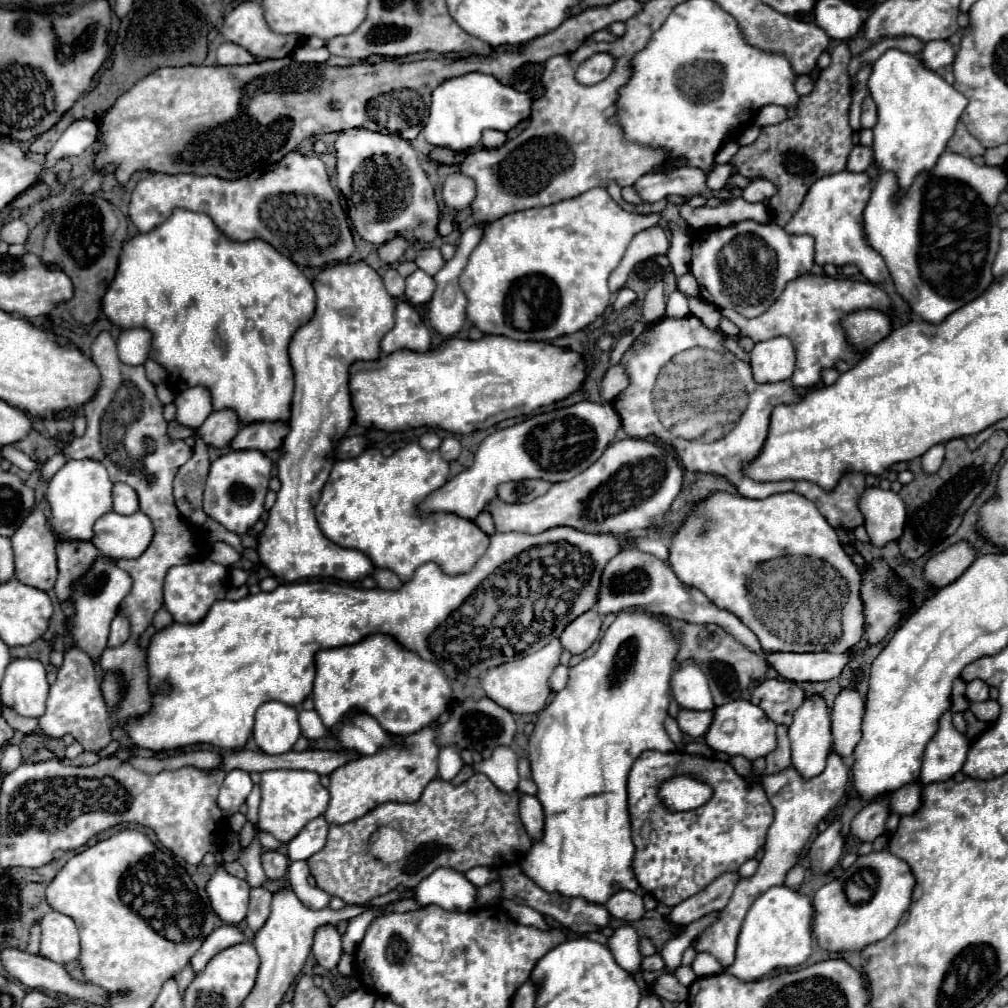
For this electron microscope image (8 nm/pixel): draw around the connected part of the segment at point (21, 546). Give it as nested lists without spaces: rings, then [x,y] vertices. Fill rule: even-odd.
[[[35,506],[31,514],[25,518],[25,522],[19,526],[19,530],[11,536],[13,552],[15,552],[15,576],[33,588],[39,590],[51,590],[55,586],[57,578],[57,562],[55,562],[55,540],[51,538],[47,530],[47,520],[45,514]]]

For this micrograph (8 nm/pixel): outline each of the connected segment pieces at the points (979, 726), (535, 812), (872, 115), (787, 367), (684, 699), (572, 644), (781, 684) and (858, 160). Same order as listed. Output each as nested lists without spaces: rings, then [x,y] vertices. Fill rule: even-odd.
[[[967,710],[967,712],[964,712],[963,715],[968,723],[968,732],[966,737],[972,741],[980,735],[981,731],[984,732],[988,725],[975,718],[975,716],[973,716],[969,710]]]
[[[521,794],[519,796],[519,816],[527,830],[527,834],[535,840],[543,830],[543,808],[535,796]]]
[[[867,94],[867,98],[863,100],[863,106],[861,106],[861,126],[873,128],[875,122],[877,122],[877,108],[875,108],[871,94]]]
[[[771,338],[757,342],[751,350],[753,378],[759,384],[789,380],[795,368],[795,348],[789,338]]]
[[[695,662],[681,664],[671,676],[671,690],[681,708],[687,710],[715,710],[711,690],[707,686],[707,676],[695,666]],[[693,668],[693,670],[685,670]]]
[[[589,610],[575,618],[559,636],[561,646],[569,650],[571,654],[583,654],[591,648],[591,644],[597,640],[601,630],[601,616],[595,610]]]
[[[763,680],[753,688],[751,702],[757,704],[775,724],[789,726],[795,710],[805,702],[805,692],[791,680]]]
[[[855,146],[847,160],[847,170],[865,172],[873,164],[873,150],[867,146]]]

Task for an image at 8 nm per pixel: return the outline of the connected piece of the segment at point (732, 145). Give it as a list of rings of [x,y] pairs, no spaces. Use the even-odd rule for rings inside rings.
[[[734,140],[725,142],[725,144],[723,144],[723,146],[721,146],[719,149],[719,152],[717,152],[715,162],[717,162],[718,165],[728,163],[730,159],[737,153],[739,148],[740,145]]]

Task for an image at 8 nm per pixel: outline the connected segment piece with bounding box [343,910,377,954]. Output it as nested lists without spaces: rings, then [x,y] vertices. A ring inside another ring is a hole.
[[[369,910],[369,912],[363,912],[359,914],[359,918],[353,918],[343,934],[343,952],[345,954],[353,954],[355,948],[359,946],[359,942],[363,940],[365,932],[367,932],[367,926],[371,924],[371,920],[377,916],[377,910]]]

